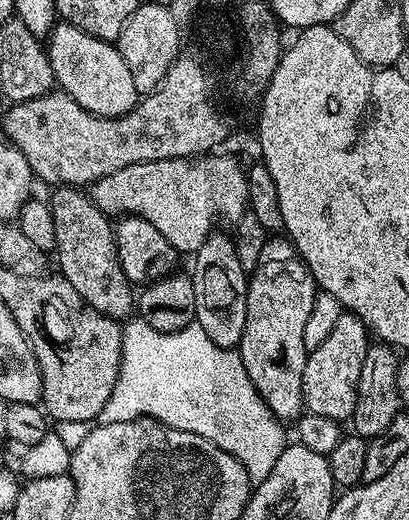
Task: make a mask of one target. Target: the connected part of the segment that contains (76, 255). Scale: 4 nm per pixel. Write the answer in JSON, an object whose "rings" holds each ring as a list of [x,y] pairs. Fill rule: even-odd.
{"rings":[[[59,187],[49,197],[53,211],[53,228],[57,234],[57,243],[53,250],[59,256],[58,272],[101,315],[116,319],[127,319],[133,313],[133,286],[128,281],[121,263],[117,259],[115,230],[108,214],[102,213],[94,201],[82,188]],[[131,313],[131,314],[130,314]]]}

